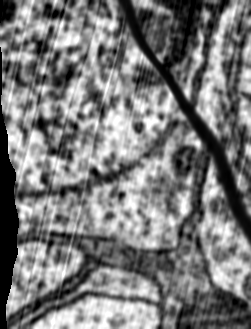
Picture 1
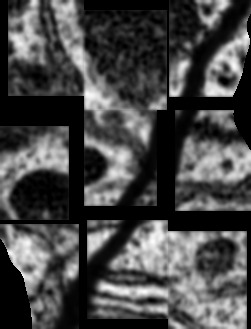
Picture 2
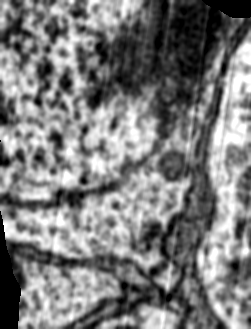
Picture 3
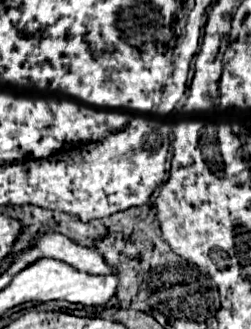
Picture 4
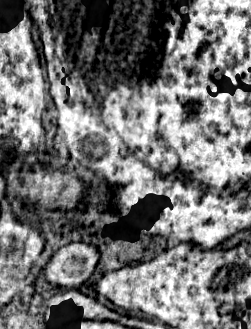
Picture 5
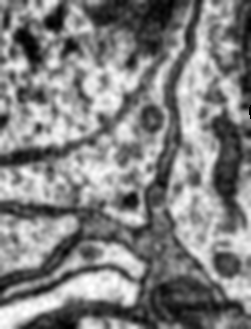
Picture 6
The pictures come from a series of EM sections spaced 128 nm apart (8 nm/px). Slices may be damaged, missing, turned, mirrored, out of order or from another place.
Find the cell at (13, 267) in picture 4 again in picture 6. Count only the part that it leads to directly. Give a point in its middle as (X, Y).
(85, 253)

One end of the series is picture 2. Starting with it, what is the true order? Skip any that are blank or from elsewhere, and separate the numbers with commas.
2, 5, 3, 6, 1, 4

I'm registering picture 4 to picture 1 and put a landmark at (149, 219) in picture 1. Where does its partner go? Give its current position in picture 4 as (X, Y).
(120, 187)

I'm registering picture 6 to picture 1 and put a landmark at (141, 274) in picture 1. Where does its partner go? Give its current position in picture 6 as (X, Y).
(109, 243)

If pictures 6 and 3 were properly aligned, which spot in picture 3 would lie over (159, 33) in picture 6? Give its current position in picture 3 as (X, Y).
(188, 86)

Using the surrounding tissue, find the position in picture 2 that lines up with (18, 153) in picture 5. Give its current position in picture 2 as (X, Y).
(24, 158)

